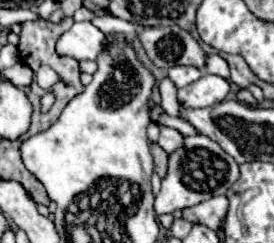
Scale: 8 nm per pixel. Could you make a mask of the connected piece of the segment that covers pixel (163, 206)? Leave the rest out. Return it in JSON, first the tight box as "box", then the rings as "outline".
{"box":[154,134,238,216],"outline":[[[202,134],[188,136],[184,146],[170,154],[168,176],[162,180],[162,188],[154,202],[156,216],[172,214],[174,210],[184,210],[188,206],[196,206],[204,200],[210,200],[212,196],[226,194],[228,188],[238,180],[238,176],[238,164],[214,140]]]}

